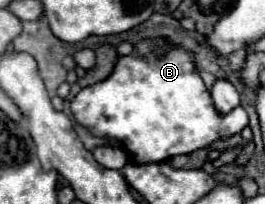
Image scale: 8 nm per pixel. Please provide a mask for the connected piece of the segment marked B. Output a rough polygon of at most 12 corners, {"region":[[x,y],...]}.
{"region":[[140,40],[70,102],[134,164],[238,134],[184,46]]}

